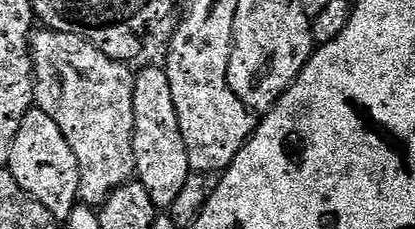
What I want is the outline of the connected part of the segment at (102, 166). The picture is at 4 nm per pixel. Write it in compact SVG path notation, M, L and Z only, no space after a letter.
M48 28L42 29L40 32L34 33L31 38L31 61L33 63L33 96L35 99L36 109L42 110L47 116L51 116L51 120L55 120L55 124L59 124L59 132L63 132L63 136L67 140L67 144L71 148L71 152L77 161L79 168L79 176L81 183L77 189L80 201L86 202L94 208L100 207L106 202L110 194L117 190L120 186L128 183L134 177L137 165L135 164L135 152L133 151L133 129L135 128L135 112L133 111L133 80L134 71L130 69L124 62L116 62L107 56L103 56L103 52L99 52L99 48L95 48L95 44L91 44L87 40L83 40L79 36L71 36L70 34L59 34L56 30Z

